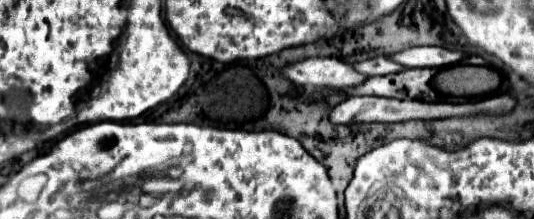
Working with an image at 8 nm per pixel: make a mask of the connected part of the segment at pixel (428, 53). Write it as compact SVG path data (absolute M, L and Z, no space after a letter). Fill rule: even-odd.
M408 47L390 55L390 59L396 59L396 63L400 63L402 67L432 67L432 69L454 65L462 57L466 55L444 47Z

